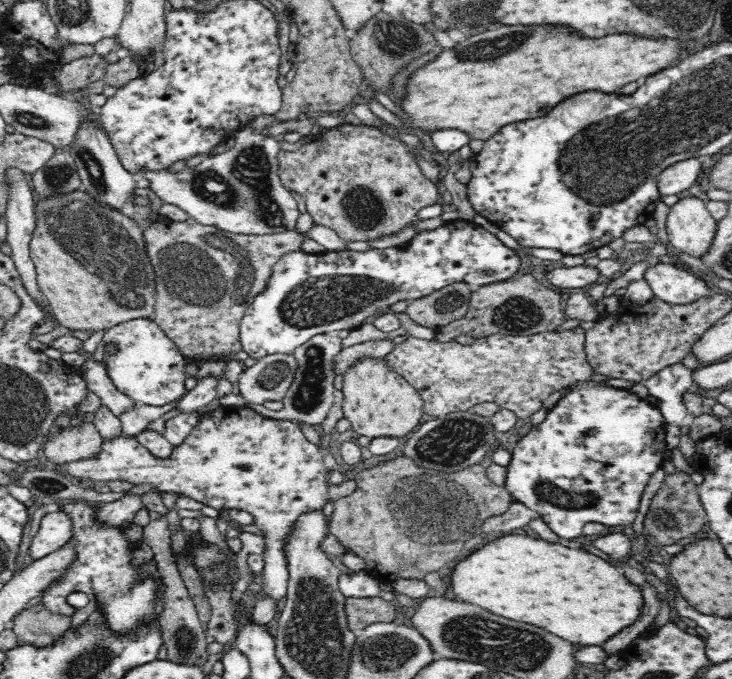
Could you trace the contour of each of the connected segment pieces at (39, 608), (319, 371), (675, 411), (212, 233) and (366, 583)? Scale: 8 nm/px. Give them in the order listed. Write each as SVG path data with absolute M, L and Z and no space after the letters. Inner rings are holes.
M44 602L22 610L10 623L9 628L20 639L20 644L34 644L39 648L71 629L71 616L63 616L49 610Z
M320 333L315 334L301 344L292 354L297 360L298 368L295 374L295 380L288 389L287 395L283 398L283 408L281 411L270 411L264 405L251 405L254 411L267 416L271 419L278 420L298 420L304 421L310 425L320 424L326 414L330 412L330 407L334 404L334 386L333 382L336 374L333 373L333 358L338 354L340 349L340 342L342 338L338 337L336 333Z
M678 362L663 368L642 384L648 391L648 397L657 402L658 409L669 422L666 431L668 450L680 442L682 435L678 426L686 424L690 419L684 397L693 383L691 372Z
M162 218L143 230L147 255L155 273L153 319L184 356L202 356L206 360L212 355L221 358L241 351L239 326L245 310L253 297L264 292L276 261L286 253L300 251L302 240L306 240L305 234L294 231L276 235L236 235L216 227L202 226L192 218L183 222Z
M352 572L351 574L340 574L338 577L338 586L340 593L345 598L364 599L371 597L380 597L386 602L394 600L397 592L390 590L382 593L379 588L379 580L374 579L372 575L366 572Z

